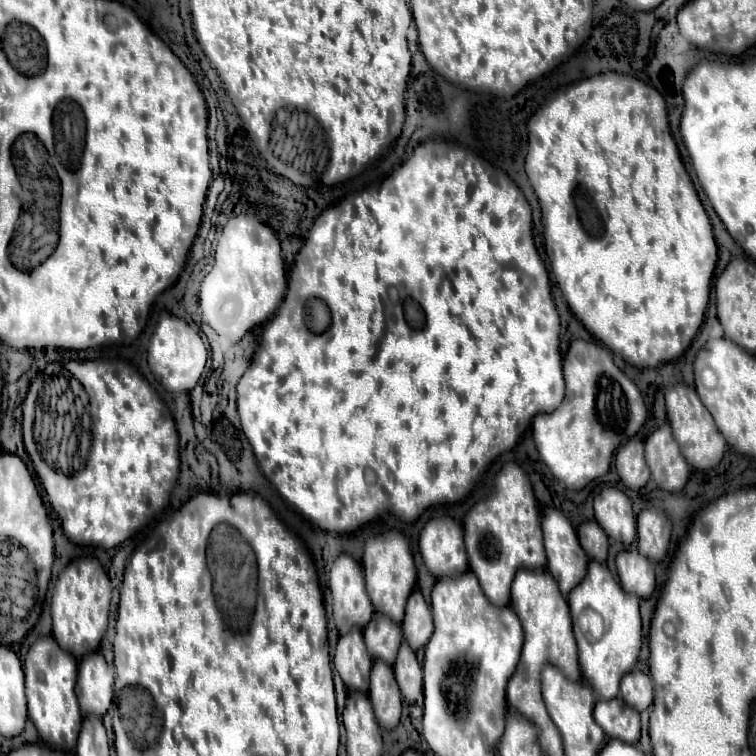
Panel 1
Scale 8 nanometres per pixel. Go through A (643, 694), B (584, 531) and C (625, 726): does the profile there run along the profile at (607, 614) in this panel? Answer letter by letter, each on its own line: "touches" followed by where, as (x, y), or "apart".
A: touches (623, 677)
B: touches (597, 560)
C: touches (606, 699)

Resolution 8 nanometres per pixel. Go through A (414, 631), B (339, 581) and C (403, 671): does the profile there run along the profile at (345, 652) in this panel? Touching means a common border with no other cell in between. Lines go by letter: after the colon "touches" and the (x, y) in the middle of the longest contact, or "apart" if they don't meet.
A: apart
B: touches (351, 629)
C: apart

